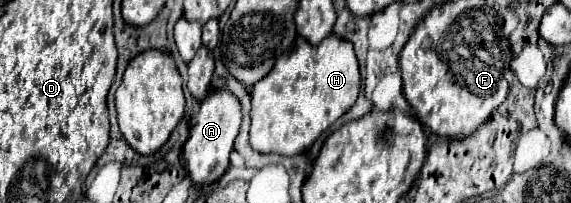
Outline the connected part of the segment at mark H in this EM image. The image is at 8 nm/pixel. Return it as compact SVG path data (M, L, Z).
M328 35L318 47L310 47L302 37L294 41L290 55L282 55L270 75L260 79L252 87L252 109L250 109L250 145L260 153L278 153L278 155L298 155L304 153L322 131L326 131L338 117L342 117L354 103L360 93L360 71L358 59L354 55L352 43Z

